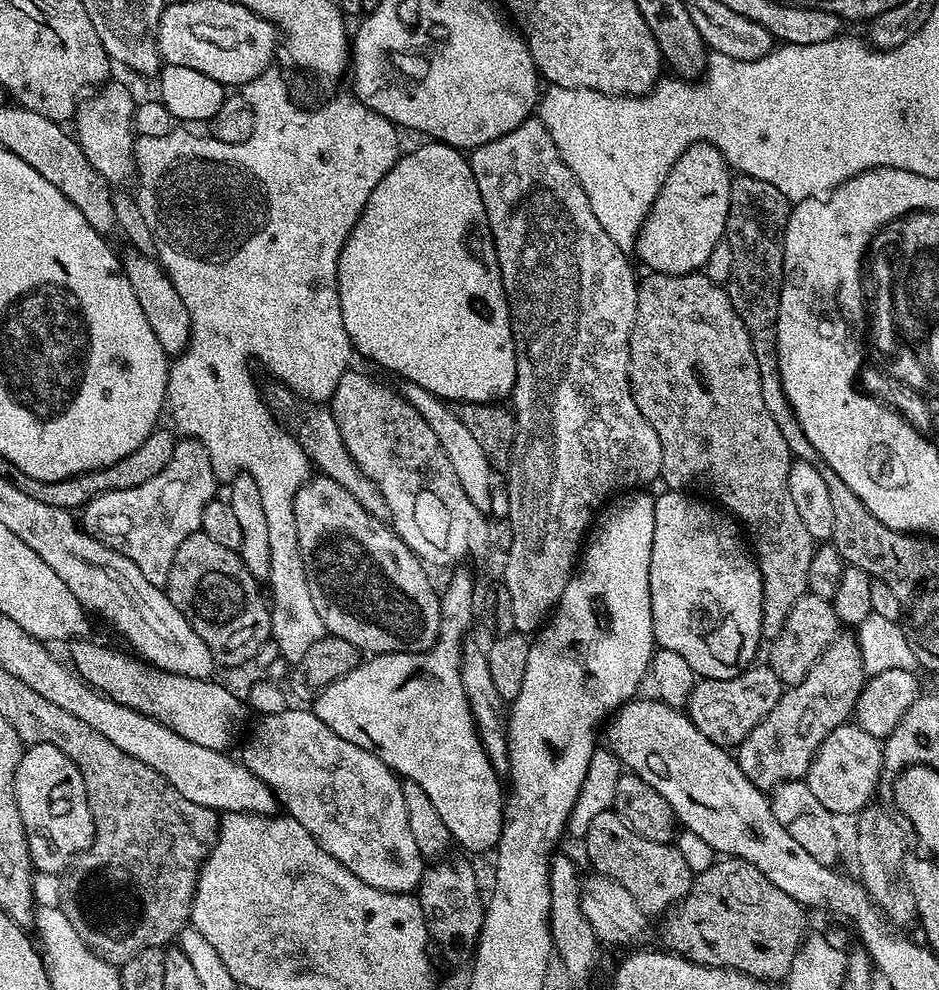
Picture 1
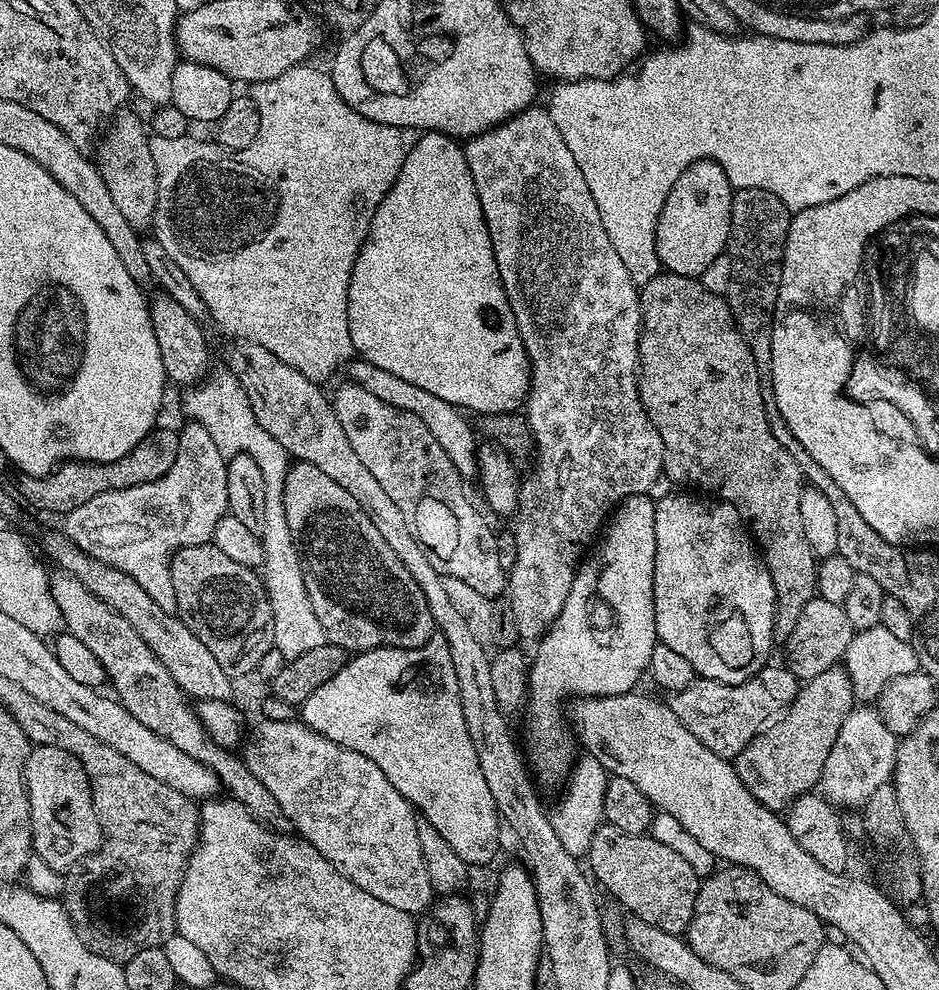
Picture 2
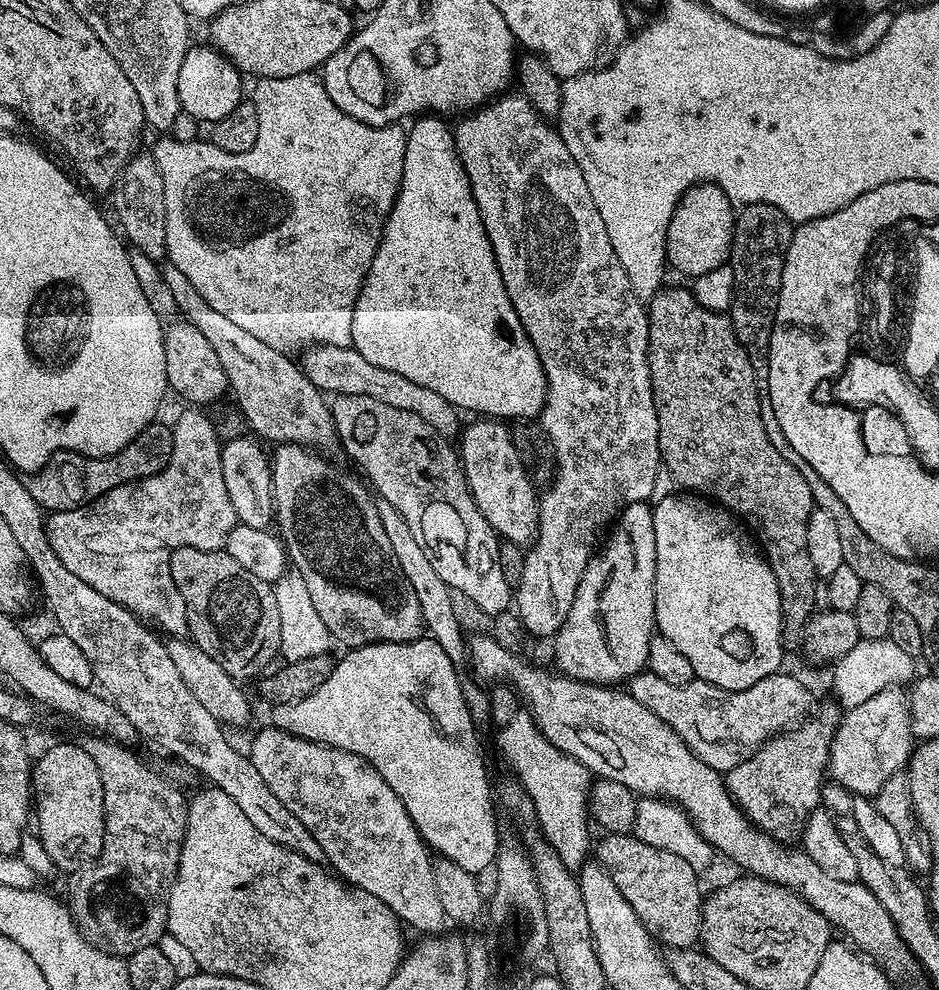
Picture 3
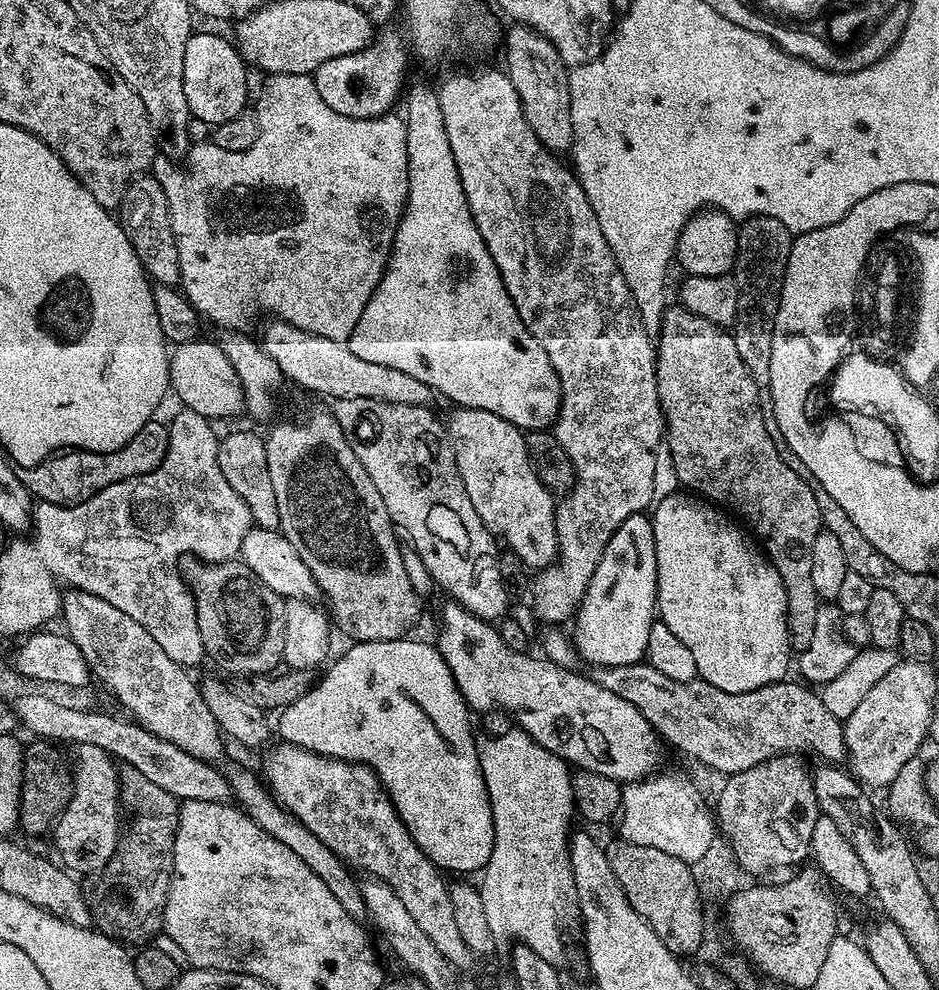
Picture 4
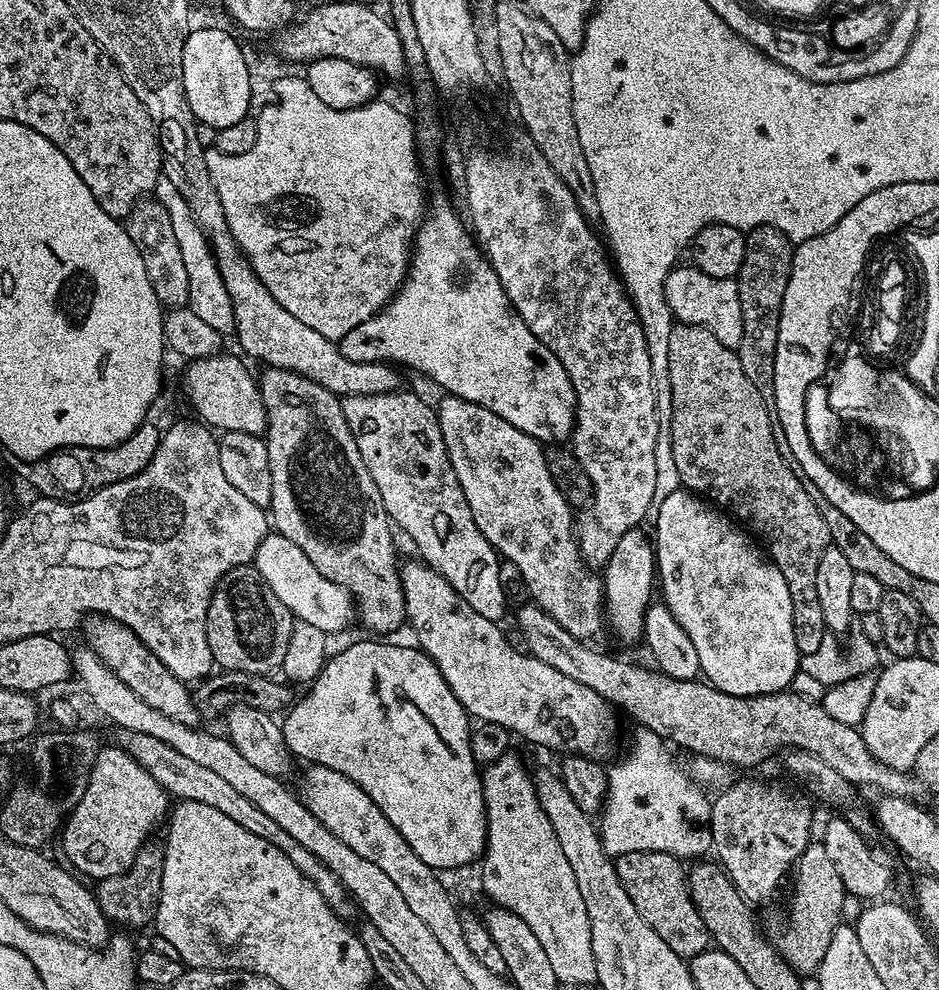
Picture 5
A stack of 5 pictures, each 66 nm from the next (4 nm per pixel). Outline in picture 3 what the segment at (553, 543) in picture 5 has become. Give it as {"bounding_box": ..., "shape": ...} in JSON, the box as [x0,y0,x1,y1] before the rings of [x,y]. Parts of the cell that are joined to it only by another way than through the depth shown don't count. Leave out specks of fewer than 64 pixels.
{"bounding_box":[458,418,539,546],"shape":[[[495,418],[473,420],[458,437],[458,455],[470,494],[497,537],[521,546],[531,545],[539,518],[538,492],[515,448],[513,429]]]}

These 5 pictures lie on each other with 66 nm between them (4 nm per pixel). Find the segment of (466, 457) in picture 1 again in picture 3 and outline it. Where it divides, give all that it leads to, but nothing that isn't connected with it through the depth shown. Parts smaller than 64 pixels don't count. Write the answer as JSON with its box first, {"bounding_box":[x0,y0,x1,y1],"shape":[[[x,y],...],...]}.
{"bounding_box":[302,344,462,437],"shape":[[[317,344],[309,347],[304,354],[304,360],[302,359],[304,374],[310,382],[314,382],[314,386],[318,386],[320,392],[331,394],[333,397],[358,394],[366,398],[375,398],[377,402],[386,402],[386,406],[395,406],[397,410],[416,412],[418,418],[422,418],[422,422],[434,426],[439,436],[459,437],[462,431],[461,413],[453,404],[446,402],[442,394],[434,394],[430,386],[418,386],[418,382],[410,382],[410,378],[398,374],[395,370],[382,370],[382,366],[373,366],[351,346],[339,348],[329,344]]]}

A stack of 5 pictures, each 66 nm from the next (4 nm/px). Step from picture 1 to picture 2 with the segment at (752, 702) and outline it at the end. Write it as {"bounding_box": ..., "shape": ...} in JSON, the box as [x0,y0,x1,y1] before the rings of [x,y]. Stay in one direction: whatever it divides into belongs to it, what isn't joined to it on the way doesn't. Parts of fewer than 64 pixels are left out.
{"bounding_box":[670,666,798,758],"shape":[[[787,666],[772,667],[758,670],[758,674],[741,684],[723,684],[697,678],[686,690],[671,693],[670,707],[682,726],[686,726],[686,730],[690,730],[702,746],[719,756],[734,758],[769,721],[779,717],[796,696],[798,681],[795,674]]]}

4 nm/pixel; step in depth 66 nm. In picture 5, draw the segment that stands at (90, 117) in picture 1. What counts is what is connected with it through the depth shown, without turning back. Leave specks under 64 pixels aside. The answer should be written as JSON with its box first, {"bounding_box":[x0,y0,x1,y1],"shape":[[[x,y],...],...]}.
{"bounding_box":[126,198,190,310],"shape":[[[155,198],[138,201],[126,217],[126,227],[130,242],[134,242],[138,254],[142,254],[142,263],[146,266],[150,286],[154,286],[154,294],[158,294],[158,302],[168,310],[185,307],[190,298],[189,278],[185,263],[182,262],[177,236],[174,235],[174,226],[164,203]]]}

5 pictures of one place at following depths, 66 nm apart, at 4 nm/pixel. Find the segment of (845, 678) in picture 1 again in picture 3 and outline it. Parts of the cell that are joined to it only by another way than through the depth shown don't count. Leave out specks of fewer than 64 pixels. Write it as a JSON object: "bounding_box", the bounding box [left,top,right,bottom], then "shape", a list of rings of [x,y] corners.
{"bounding_box":[727,702,841,842],"shape":[[[829,702],[820,716],[809,715],[803,722],[773,736],[746,762],[727,772],[728,793],[767,836],[781,842],[799,841],[803,837],[808,815],[821,807],[820,790],[826,783],[828,755],[832,753],[832,737],[841,715],[841,709]]]}

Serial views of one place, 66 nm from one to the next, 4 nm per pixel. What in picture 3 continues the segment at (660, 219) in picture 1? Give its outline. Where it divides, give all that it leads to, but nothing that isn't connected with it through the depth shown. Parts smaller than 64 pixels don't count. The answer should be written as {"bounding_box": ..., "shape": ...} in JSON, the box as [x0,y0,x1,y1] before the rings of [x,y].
{"bounding_box":[666,184,736,278],"shape":[[[694,184],[689,192],[684,193],[680,204],[674,210],[672,221],[666,234],[667,263],[672,264],[687,278],[695,278],[702,274],[710,274],[710,270],[718,270],[729,263],[732,255],[732,231],[736,225],[736,212],[728,195],[717,184]]]}

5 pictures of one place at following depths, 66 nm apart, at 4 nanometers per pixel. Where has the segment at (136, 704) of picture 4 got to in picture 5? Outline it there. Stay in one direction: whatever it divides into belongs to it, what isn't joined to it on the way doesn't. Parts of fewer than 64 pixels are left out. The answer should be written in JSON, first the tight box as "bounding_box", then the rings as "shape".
{"bounding_box":[83,613,200,727],"shape":[[[93,613],[85,617],[83,628],[85,645],[94,650],[100,660],[112,672],[118,674],[118,678],[126,683],[134,694],[138,694],[148,706],[188,727],[195,727],[199,723],[200,715],[189,685],[167,670],[129,627],[116,619]]]}

